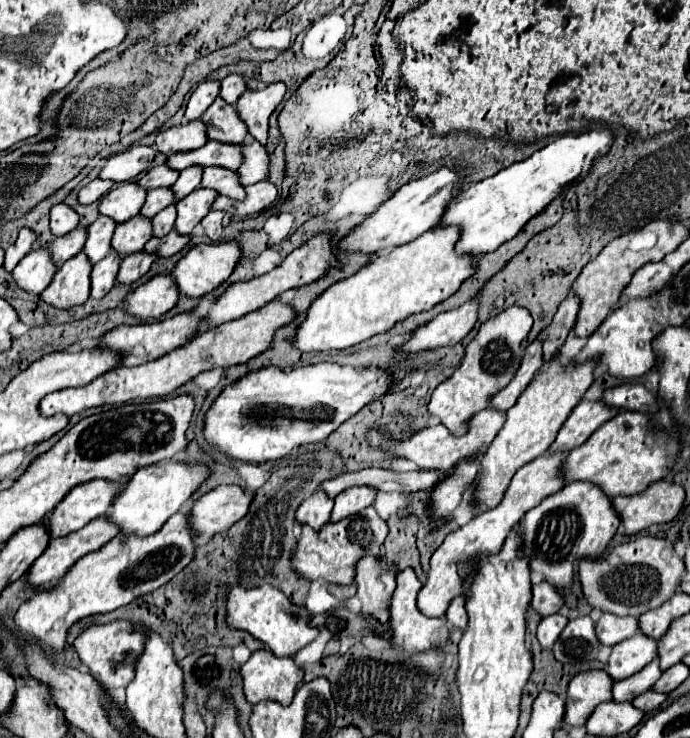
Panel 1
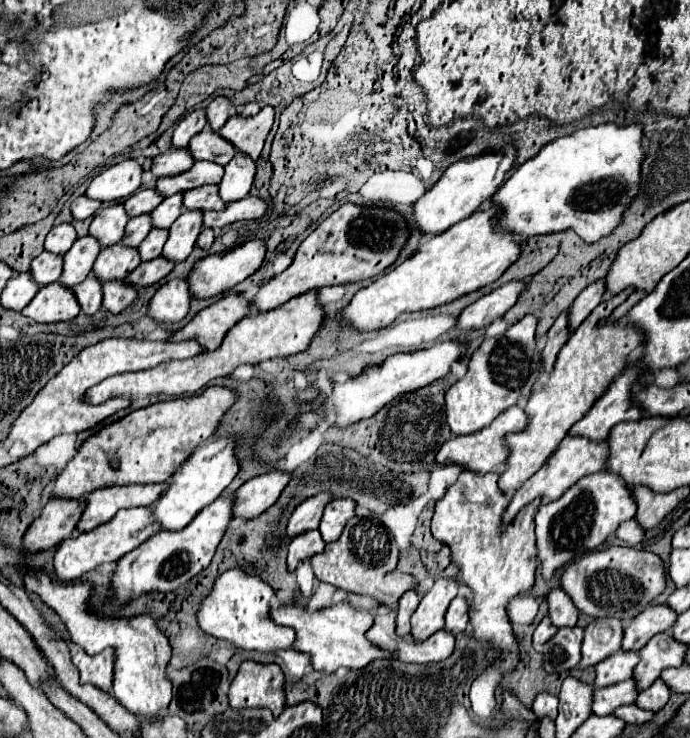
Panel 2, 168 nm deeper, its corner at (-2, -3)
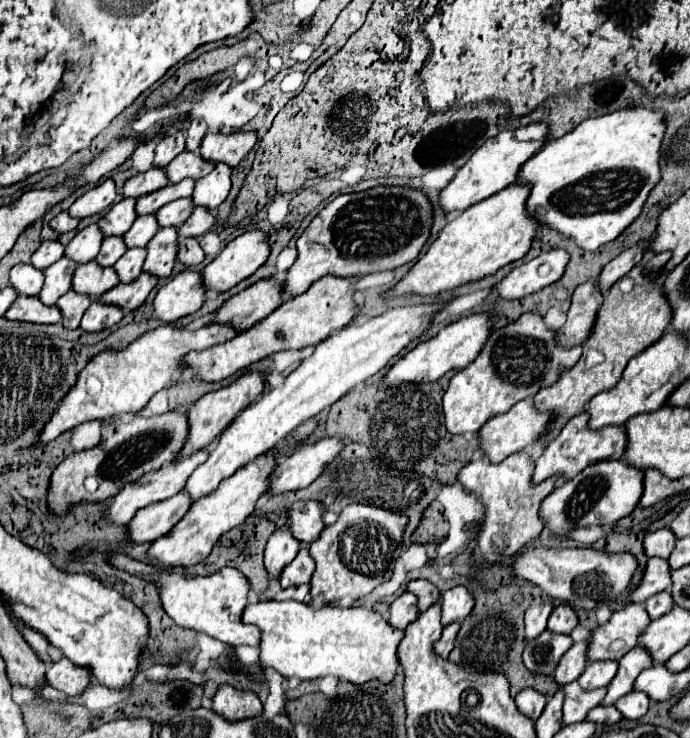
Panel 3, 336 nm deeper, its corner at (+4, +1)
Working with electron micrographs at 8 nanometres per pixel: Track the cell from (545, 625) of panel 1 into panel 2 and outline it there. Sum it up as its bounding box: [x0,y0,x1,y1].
[534,617,558,647]

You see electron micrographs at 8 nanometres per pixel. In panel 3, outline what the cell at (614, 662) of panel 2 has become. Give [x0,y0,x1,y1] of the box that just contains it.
[578,661,618,691]

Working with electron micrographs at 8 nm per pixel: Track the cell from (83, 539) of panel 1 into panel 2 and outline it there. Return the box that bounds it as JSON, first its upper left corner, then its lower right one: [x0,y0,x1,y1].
[54,507,160,581]

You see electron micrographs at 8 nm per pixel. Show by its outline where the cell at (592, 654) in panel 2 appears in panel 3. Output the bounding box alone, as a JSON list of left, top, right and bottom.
[552,641,586,689]

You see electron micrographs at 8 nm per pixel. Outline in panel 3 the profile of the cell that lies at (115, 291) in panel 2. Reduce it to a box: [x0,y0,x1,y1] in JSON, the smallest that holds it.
[80,301,122,333]

